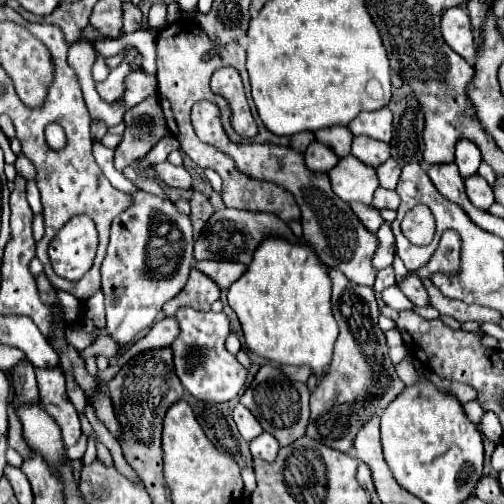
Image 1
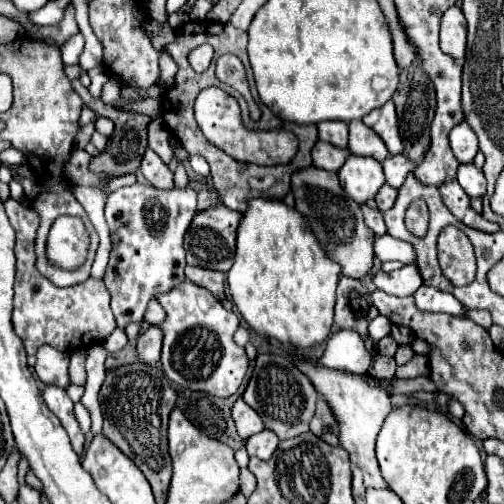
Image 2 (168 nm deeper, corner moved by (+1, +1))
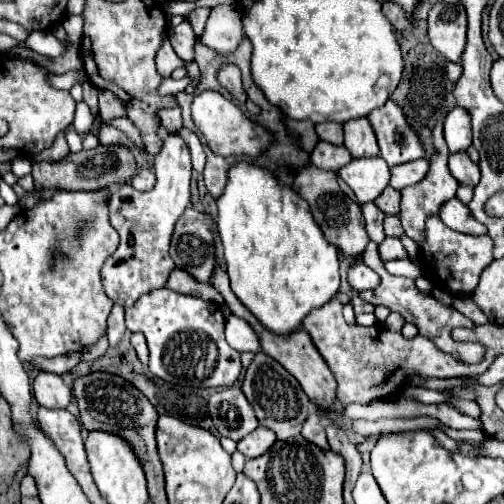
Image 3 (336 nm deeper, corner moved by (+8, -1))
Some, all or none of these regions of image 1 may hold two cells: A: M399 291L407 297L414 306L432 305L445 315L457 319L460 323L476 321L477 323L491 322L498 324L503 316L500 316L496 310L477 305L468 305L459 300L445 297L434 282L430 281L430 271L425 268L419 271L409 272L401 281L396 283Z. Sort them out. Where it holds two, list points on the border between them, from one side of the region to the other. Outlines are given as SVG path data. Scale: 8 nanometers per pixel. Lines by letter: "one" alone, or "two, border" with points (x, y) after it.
A: two, border (415, 271), (427, 293), (429, 304)

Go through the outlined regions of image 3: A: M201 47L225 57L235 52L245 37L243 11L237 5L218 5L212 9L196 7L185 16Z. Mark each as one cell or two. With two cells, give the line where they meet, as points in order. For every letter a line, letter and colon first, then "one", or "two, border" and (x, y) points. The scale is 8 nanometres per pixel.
A: two, border (210, 9), (205, 23), (199, 37)

